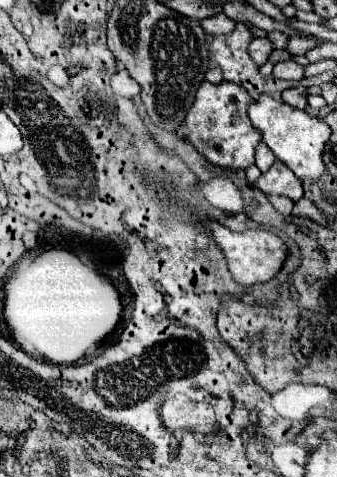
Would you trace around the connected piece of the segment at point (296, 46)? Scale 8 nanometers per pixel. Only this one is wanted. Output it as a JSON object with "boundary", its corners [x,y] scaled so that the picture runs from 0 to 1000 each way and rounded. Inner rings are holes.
{"boundary":[[[858,78],[852,94],[846,94],[846,107],[869,111],[869,115],[899,115],[923,99],[935,99],[929,82],[911,82],[911,78]]]}

